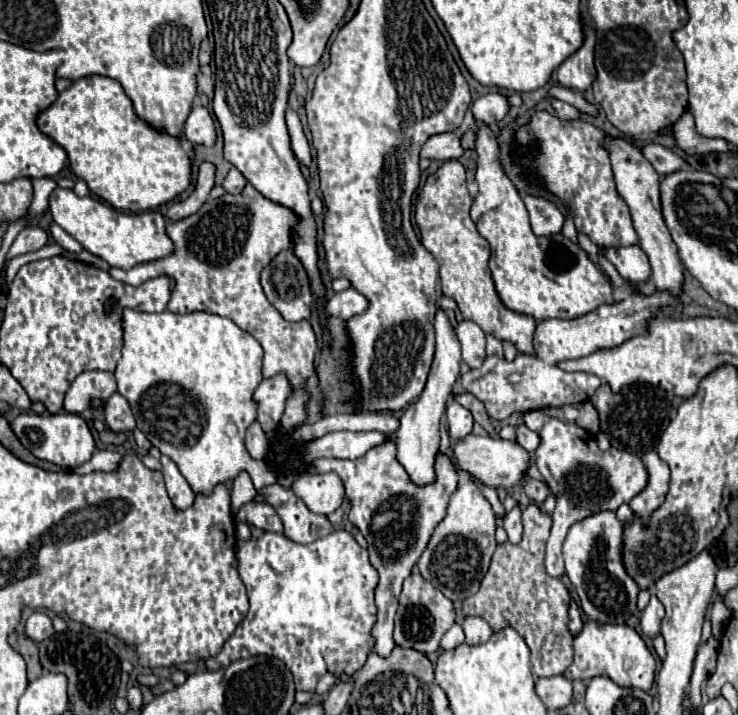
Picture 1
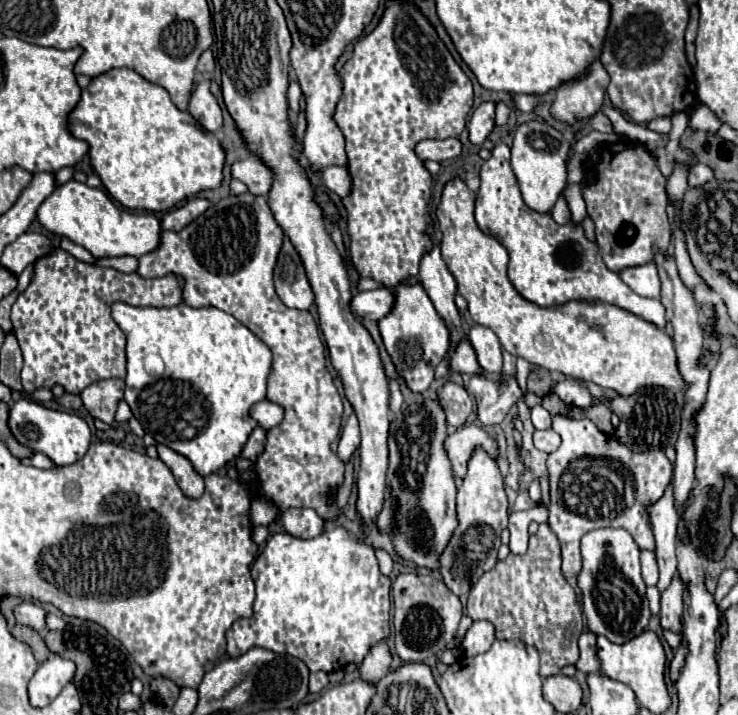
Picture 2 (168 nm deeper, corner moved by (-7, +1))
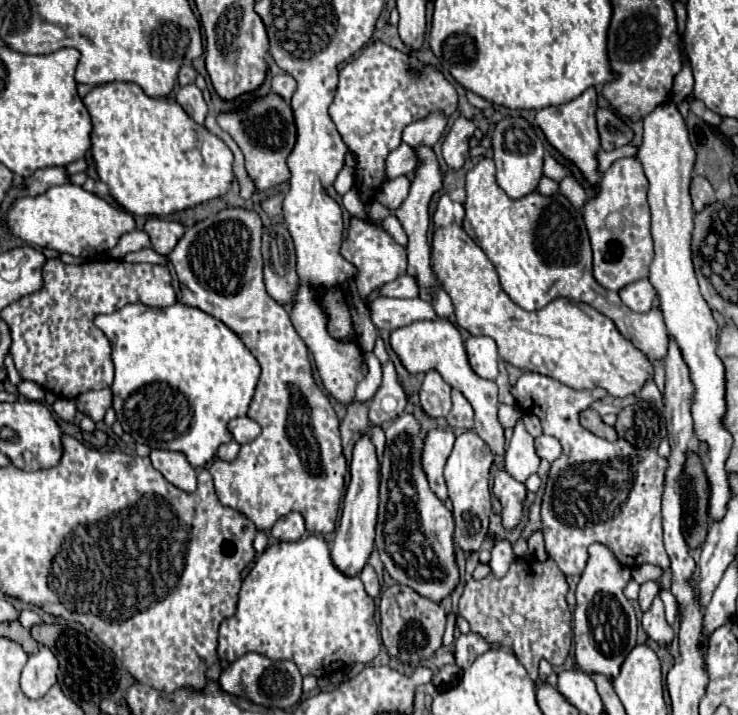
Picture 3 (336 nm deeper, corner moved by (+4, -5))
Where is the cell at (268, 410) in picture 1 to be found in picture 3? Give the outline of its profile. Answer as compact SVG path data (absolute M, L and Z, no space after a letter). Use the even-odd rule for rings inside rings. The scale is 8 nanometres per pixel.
M241 416L241 418L233 418L229 422L229 430L233 434L233 438L239 442L239 444L247 444L251 440L255 440L259 434L261 434L261 426L251 420L249 416Z

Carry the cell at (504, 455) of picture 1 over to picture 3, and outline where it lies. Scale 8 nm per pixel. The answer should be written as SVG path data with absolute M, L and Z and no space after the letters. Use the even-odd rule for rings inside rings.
M431 430L425 436L425 448L423 448L423 470L427 474L431 490L445 502L447 500L447 484L443 478L445 460L449 458L449 452L453 450L455 434L453 430Z

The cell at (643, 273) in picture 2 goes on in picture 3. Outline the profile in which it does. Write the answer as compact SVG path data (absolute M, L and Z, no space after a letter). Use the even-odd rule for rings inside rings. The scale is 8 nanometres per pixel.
M645 278L645 280L637 280L637 284L629 284L629 288L621 288L619 296L623 304L629 306L633 312L647 312L655 298L655 288Z

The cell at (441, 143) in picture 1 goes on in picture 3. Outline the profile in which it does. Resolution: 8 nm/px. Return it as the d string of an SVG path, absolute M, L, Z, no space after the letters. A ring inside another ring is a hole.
M401 144L387 156L387 178L411 174L413 168L417 168L417 156L413 156L413 146L409 144Z

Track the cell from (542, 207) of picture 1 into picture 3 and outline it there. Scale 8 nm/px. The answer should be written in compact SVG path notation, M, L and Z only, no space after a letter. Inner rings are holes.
M503 118L497 122L493 132L493 160L497 164L497 184L507 192L507 196L521 200L521 196L537 190L543 176L545 154L543 142L537 138L533 126L525 118Z

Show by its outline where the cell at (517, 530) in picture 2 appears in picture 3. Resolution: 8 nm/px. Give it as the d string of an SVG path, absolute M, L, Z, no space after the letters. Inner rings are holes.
M497 540L493 550L491 550L491 572L497 576L497 578L503 578L509 570L509 564L515 560L515 554L513 554L513 544L509 540Z

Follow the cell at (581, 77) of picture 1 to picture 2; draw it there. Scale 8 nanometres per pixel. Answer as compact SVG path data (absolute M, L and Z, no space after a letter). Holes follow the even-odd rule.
M596 60L584 78L566 82L556 90L554 102L550 106L552 118L570 126L576 124L576 120L592 118L602 108L608 82L608 72Z

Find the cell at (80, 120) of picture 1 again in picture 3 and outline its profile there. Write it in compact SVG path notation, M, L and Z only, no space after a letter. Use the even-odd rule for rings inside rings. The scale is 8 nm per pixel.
M109 82L95 86L85 96L91 114L91 156L101 182L109 186L113 200L135 216L167 216L201 202L223 196L233 182L233 154L205 126L195 124L177 102L147 96L137 84Z

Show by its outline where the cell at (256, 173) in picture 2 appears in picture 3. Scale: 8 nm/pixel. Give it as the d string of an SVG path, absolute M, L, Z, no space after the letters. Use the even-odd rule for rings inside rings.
M269 94L265 98L251 98L237 112L225 112L217 116L217 124L237 142L245 156L245 168L255 184L255 190L273 188L289 180L287 156L295 146L295 120L289 104L277 96Z

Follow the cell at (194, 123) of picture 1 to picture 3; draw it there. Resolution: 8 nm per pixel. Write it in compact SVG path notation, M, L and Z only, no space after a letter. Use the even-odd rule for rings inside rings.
M195 84L183 86L183 88L177 92L177 102L183 106L183 110L185 110L197 124L203 126L205 116L209 114L209 108L207 108L207 102L203 100L201 90L199 90Z

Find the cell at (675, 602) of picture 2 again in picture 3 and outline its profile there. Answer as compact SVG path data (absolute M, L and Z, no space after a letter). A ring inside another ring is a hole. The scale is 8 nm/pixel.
M655 598L649 612L643 614L643 628L647 636L662 647L667 647L674 639L673 628L667 624L665 612L663 612L663 602L661 598Z

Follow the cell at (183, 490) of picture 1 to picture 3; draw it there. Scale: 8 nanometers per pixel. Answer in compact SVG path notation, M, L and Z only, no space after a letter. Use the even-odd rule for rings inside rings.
M151 450L151 464L165 476L167 482L183 492L195 492L197 472L191 468L181 452L171 450Z

